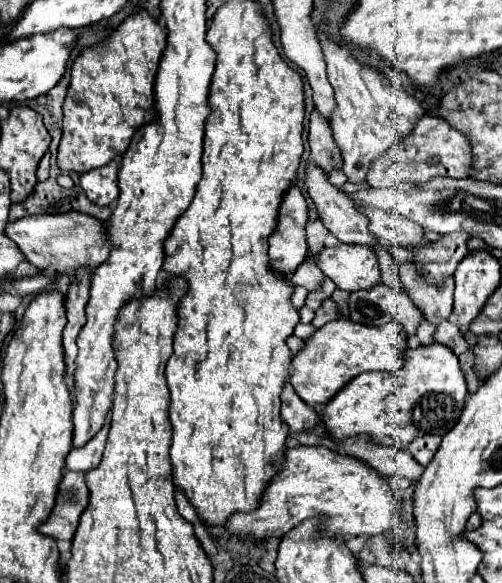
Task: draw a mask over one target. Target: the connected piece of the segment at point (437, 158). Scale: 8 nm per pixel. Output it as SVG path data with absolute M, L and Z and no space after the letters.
M424 115L412 133L398 143L394 143L382 157L372 161L366 175L366 183L374 189L386 189L400 183L422 185L434 177L452 177L466 179L472 171L472 147L464 133L456 131L442 117Z

